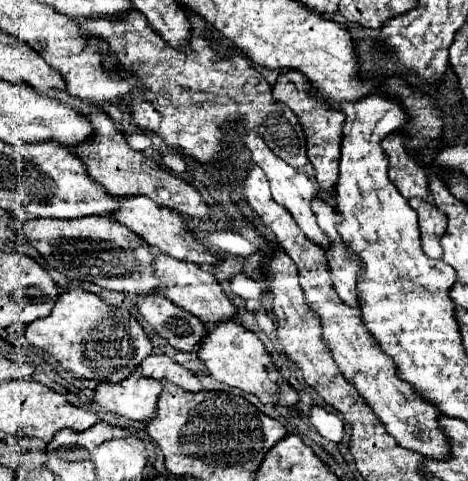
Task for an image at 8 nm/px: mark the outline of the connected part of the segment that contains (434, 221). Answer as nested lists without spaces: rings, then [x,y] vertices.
[[[421,201],[421,205],[417,207],[417,215],[419,215],[419,227],[421,227],[423,253],[431,259],[441,259],[443,251],[441,251],[439,239],[443,237],[445,225],[447,225],[445,213],[439,211],[433,203]]]

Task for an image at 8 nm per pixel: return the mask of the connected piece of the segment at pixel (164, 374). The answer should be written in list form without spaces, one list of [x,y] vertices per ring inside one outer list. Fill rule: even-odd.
[[[149,355],[139,367],[139,371],[145,373],[145,377],[153,377],[161,383],[175,383],[185,391],[201,391],[201,383],[195,377],[195,373],[191,373],[189,369],[181,367],[165,355]]]

